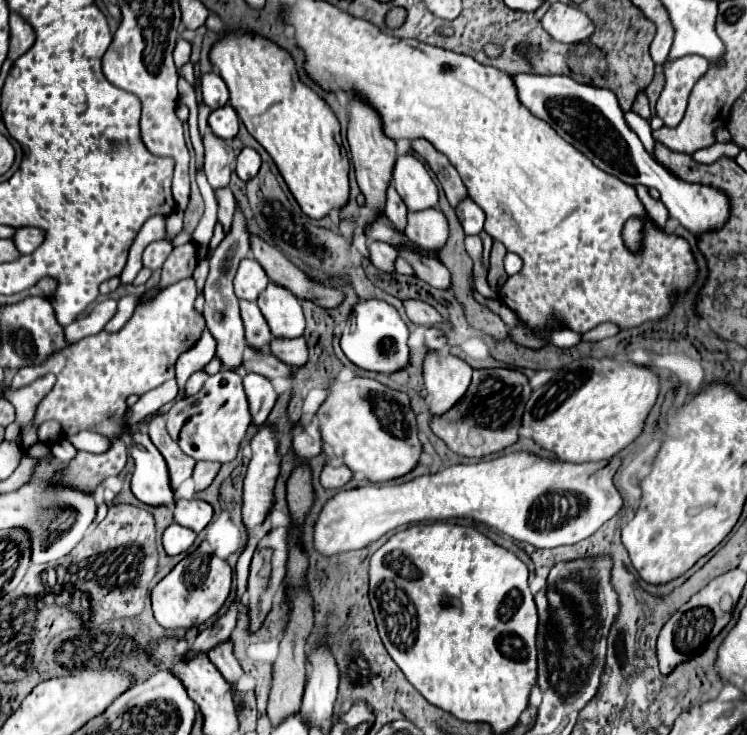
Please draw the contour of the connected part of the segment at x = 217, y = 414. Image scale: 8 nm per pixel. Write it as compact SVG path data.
M218 371L208 377L204 387L186 399L174 403L166 413L166 427L170 437L182 447L182 451L196 461L218 461L230 463L240 451L240 443L252 425L248 399L242 387L242 379L236 371Z

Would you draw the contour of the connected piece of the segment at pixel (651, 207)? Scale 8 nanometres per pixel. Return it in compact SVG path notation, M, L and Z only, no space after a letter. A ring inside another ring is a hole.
M636 187L636 193L638 193L638 197L640 197L640 201L642 201L642 205L644 205L648 217L650 217L656 225L664 227L664 223L666 223L666 219L668 219L666 207L664 207L662 203L658 203L656 199L652 199L646 187Z

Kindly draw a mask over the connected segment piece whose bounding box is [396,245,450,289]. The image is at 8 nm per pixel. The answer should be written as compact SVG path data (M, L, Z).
M398 245L396 251L402 259L406 259L412 265L416 277L420 277L422 281L426 281L426 283L430 283L432 287L438 287L438 289L450 287L450 271L444 267L444 263L440 259L420 255L416 251L406 249L404 245Z

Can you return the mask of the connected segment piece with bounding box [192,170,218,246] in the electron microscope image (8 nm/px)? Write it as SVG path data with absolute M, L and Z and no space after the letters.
M202 170L197 171L196 181L204 198L205 210L198 226L192 233L192 239L198 244L209 246L215 224L218 221L218 203L214 190L208 183L206 175Z

